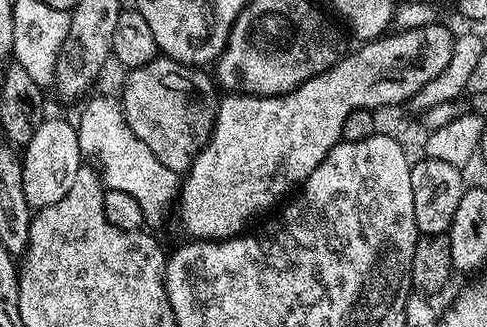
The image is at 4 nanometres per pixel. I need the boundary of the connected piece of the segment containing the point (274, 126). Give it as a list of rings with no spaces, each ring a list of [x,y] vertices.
[[[427,23],[424,27],[411,27],[408,31],[387,33],[368,40],[355,52],[344,54],[325,73],[314,75],[301,86],[279,95],[224,96],[216,106],[214,129],[207,143],[195,155],[194,161],[180,184],[177,204],[179,217],[190,238],[199,241],[231,239],[244,234],[259,217],[263,216],[289,191],[294,192],[313,169],[340,142],[343,121],[356,110],[375,111],[383,105],[406,104],[445,65],[453,51],[456,36],[439,23]]]

